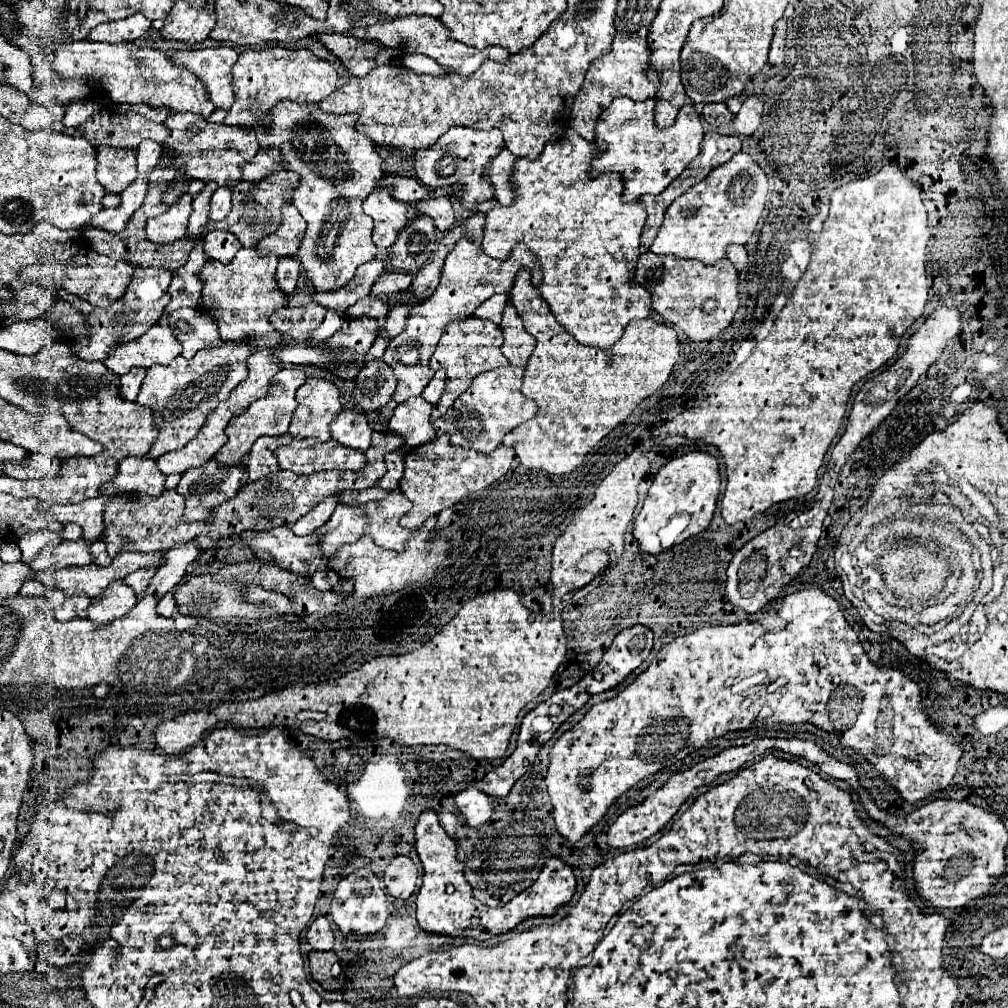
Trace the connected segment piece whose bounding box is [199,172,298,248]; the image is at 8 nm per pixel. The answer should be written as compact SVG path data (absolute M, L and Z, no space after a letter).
M282 172L274 178L266 178L266 182L258 186L246 186L246 182L238 182L232 190L232 207L228 218L219 222L210 221L207 226L200 230L199 235L204 237L213 230L228 230L236 234L240 244L244 248L256 248L262 238L268 234L274 234L282 224L282 212L280 208L288 202L292 202L292 194L298 186L298 174L296 172Z

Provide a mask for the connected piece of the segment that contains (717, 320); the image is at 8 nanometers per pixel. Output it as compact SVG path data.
M646 252L646 254L640 254L640 258L638 258L634 282L652 292L654 312L658 312L666 324L680 328L694 342L714 338L720 330L724 330L732 322L732 318L738 310L738 272L726 258L722 258L716 264L706 266L698 260L680 260L676 256L658 256L654 252Z

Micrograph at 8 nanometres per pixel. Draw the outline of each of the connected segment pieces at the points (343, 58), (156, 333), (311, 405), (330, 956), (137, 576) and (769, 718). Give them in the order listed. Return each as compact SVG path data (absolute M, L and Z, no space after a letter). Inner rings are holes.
M334 32L314 34L352 76L366 76L374 68L374 52L380 50L376 42L358 42L358 38Z
M152 326L142 338L128 342L128 346L116 346L114 354L104 362L108 370L122 376L136 366L150 368L154 364L168 364L182 354L180 342L170 334L168 326Z
M308 378L296 390L298 408L292 416L290 434L294 438L320 438L322 442L330 440L330 418L342 410L338 388L332 382Z
M310 952L310 974L312 978L324 988L324 990L342 990L344 988L344 978L334 980L330 976L330 968L334 962L340 962L340 958L334 952Z
M146 568L146 570L136 570L134 574L128 574L126 578L124 578L124 582L136 592L136 594L142 594L144 590L146 590L146 586L148 586L148 582L150 582L150 578L154 576L154 568Z
M806 584L802 592L794 592L786 598L782 598L779 601L780 608L777 611L779 616L785 621L786 628L779 628L782 630L776 630L776 632L766 632L762 626L758 626L758 622L744 622L744 624L736 624L736 626L706 626L706 628L700 628L692 634L684 634L684 636L678 636L676 640L672 640L670 644L666 644L660 652L658 652L658 658L654 658L648 666L648 670L644 670L624 692L620 692L616 698L610 698L610 700L604 700L604 702L598 702L596 706L592 706L592 710L588 710L588 714L566 734L562 734L554 748L552 748L552 758L550 758L550 766L548 766L548 774L546 774L546 788L548 788L548 794L550 794L550 802L554 806L554 824L556 824L556 830L568 840L568 842L578 842L586 832L590 832L602 818L604 814L608 812L608 808L626 792L630 790L632 786L636 786L640 780L656 774L656 772L662 772L662 770L668 770L670 766L674 766L676 762L684 760L686 756L690 756L692 752L704 748L704 744L712 738L720 738L728 732L740 732L740 730L748 730L750 726L754 726L756 722L760 724L814 724L818 726L820 730L824 732L830 732L830 734L838 734L842 736L842 746L846 748L852 748L854 752L862 754L866 758L866 762L870 762L876 770L876 776L884 778L888 782L888 786L892 790L898 792L898 796L908 802L908 804L914 804L918 800L924 800L926 796L930 796L932 792L938 792L938 790L944 790L948 786L948 782L954 778L956 774L956 766L958 766L958 760L962 756L962 748L958 744L956 738L944 734L942 730L938 730L924 714L924 696L918 688L916 682L912 682L910 678L906 678L900 670L896 668L878 668L876 664L872 664L866 656L866 652L862 650L862 644L858 642L854 630L848 626L848 622L844 620L840 608L838 608L838 602L830 596L826 596L820 588L816 588L814 584Z

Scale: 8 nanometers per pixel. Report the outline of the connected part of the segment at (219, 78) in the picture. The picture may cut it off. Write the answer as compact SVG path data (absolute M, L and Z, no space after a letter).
M206 48L206 50L182 50L168 52L170 60L182 64L194 72L208 88L216 108L230 108L234 102L232 66L238 60L234 48Z

